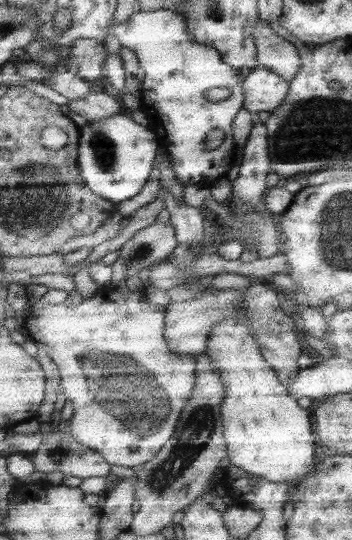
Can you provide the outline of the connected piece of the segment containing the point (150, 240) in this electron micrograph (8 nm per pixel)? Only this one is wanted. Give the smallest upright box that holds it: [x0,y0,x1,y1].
[118,224,180,270]

